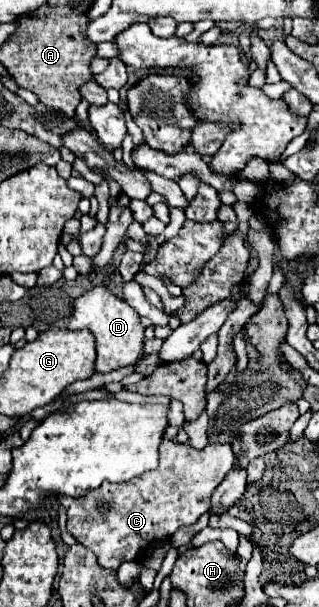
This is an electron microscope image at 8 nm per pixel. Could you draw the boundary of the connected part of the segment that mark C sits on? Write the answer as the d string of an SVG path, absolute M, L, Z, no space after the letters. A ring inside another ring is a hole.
M164 440L160 446L160 466L146 474L132 478L130 482L110 484L104 482L96 490L88 490L80 498L70 496L56 496L58 502L68 512L68 532L88 550L92 550L98 558L98 564L106 570L118 570L122 562L138 560L146 548L152 546L156 540L170 538L180 526L194 524L202 514L210 508L210 496L214 488L224 480L224 476L234 468L236 456L230 444L208 444L204 450L196 450L188 444Z

